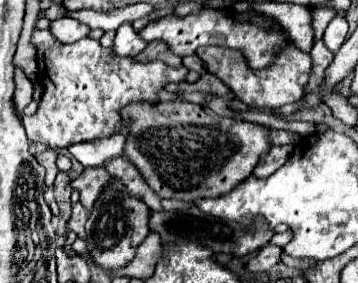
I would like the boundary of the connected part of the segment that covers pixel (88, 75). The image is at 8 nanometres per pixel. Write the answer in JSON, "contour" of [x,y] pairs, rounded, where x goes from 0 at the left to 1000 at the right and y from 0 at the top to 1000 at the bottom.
{"contour":[[[98,106],[92,155],[103,163],[103,290],[120,304],[120,353],[92,410],[64,417],[64,445],[87,502],[120,502],[137,523],[187,523],[215,502],[316,481],[338,424],[338,375],[399,346],[439,346],[455,297],[506,290],[522,269],[517,233],[478,240],[450,212],[355,226],[355,205],[327,212],[310,170],[288,170],[254,134],[170,155],[148,141],[142,113]]]}

